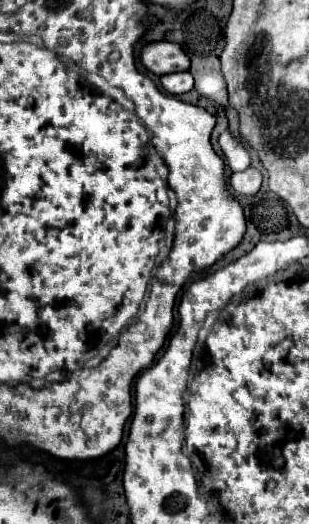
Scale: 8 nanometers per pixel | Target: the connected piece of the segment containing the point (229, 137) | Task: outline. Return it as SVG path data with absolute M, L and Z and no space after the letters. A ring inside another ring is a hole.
M224 131L220 135L220 149L226 157L226 163L230 165L232 171L244 171L246 167L250 167L250 155L244 149L242 141L236 139L230 131Z

